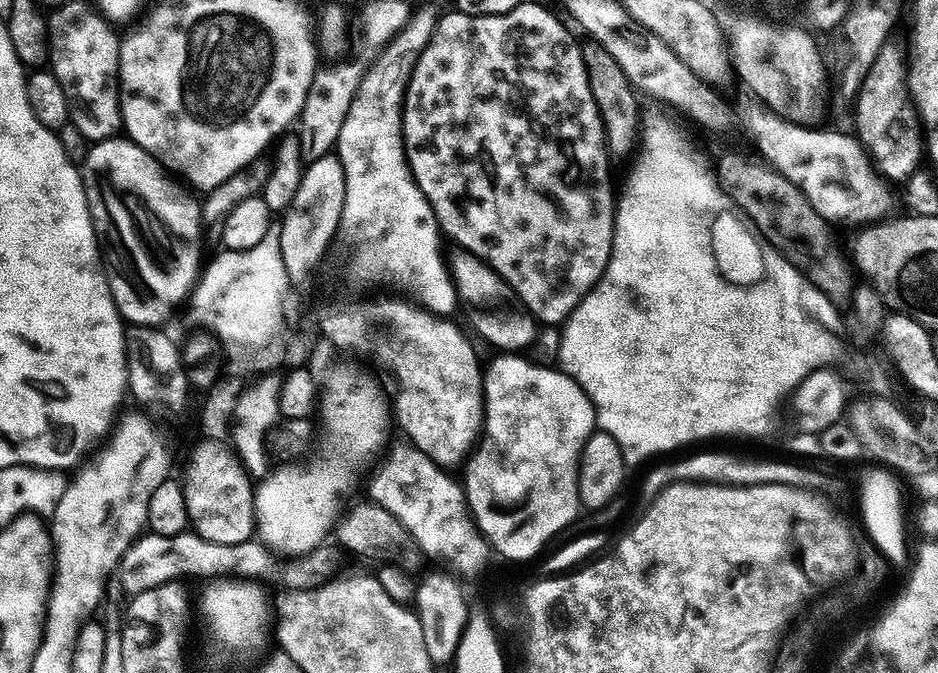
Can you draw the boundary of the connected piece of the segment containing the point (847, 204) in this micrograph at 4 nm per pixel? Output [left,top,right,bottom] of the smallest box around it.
[748,106,892,226]

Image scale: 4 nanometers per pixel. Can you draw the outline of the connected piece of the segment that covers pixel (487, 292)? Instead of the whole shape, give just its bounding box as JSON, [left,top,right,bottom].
[450,250,538,352]

